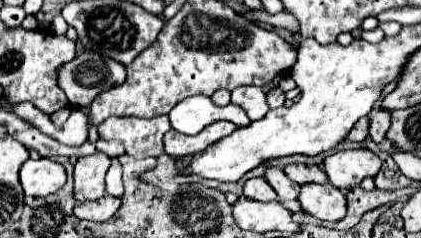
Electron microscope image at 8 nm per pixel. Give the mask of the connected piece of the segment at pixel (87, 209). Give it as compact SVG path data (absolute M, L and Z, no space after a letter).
M102 196L102 200L86 200L74 206L74 214L80 220L92 220L92 222L104 222L114 216L118 206L122 204L120 198L116 196Z

